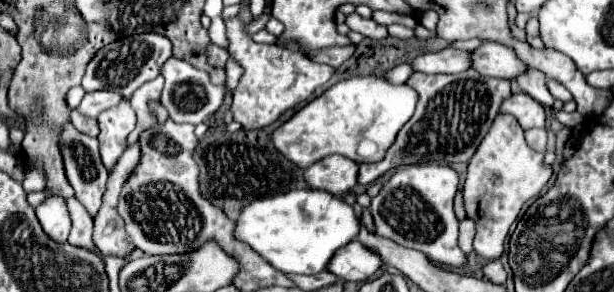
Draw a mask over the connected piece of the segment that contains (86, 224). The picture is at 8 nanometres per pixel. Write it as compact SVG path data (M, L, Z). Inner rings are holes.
M67 199L67 209L69 209L69 217L71 217L71 233L69 233L69 243L75 247L83 247L89 251L95 251L99 255L99 251L95 249L95 243L91 239L93 235L93 217L87 215L85 207L77 201L77 199Z

